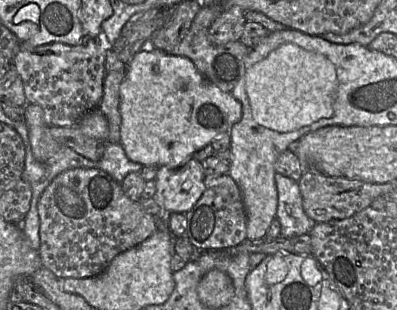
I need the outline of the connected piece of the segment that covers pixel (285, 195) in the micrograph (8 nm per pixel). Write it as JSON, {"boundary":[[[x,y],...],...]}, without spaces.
{"boundary":[[[278,173],[275,175],[275,183],[278,193],[275,219],[280,222],[281,236],[293,237],[309,234],[317,222],[304,211],[298,183]]]}

